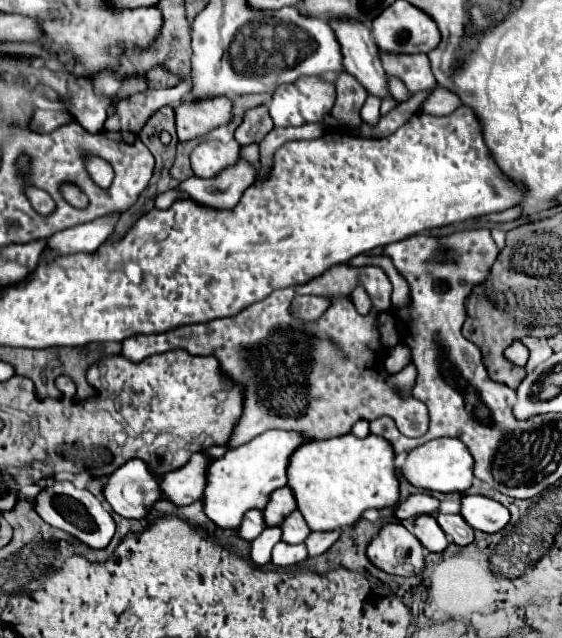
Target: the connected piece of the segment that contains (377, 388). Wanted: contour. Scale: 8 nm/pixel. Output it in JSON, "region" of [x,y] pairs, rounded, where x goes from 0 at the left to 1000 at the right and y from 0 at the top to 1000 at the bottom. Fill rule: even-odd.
{"region":[[[596,414],[585,423],[578,423],[571,433],[550,439],[546,445],[514,448],[504,455],[489,455],[482,464],[475,464],[468,473],[454,473],[450,480],[429,486],[425,492],[411,498],[386,498],[365,508],[340,508],[340,511],[319,511],[297,524],[265,524],[265,527],[240,527],[226,530],[215,545],[215,558],[226,558],[233,567],[251,567],[262,558],[297,552],[297,549],[333,549],[347,558],[383,558],[393,571],[397,586],[432,605],[432,649],[425,661],[418,665],[418,674],[411,677],[407,693],[400,696],[404,705],[422,702],[447,687],[468,680],[472,674],[500,671],[500,674],[525,674],[543,677],[553,690],[575,690],[589,683],[610,683],[625,674],[625,668],[649,655],[667,658],[674,652],[696,652],[706,661],[706,671],[714,680],[738,687],[753,683],[763,668],[763,649],[760,636],[731,621],[742,580],[738,574],[721,574],[706,586],[689,586],[681,567],[689,558],[685,542],[678,539],[678,520],[674,520],[674,495],[678,489],[692,486],[696,476],[696,442],[685,433],[685,426],[674,417],[621,417],[621,414]],[[635,448],[649,448],[653,461],[660,464],[664,486],[657,492],[639,492],[621,473],[617,461]],[[525,461],[575,461],[593,464],[593,476],[582,483],[582,489],[560,502],[560,505],[532,505],[525,495],[518,495],[514,480]]]}

